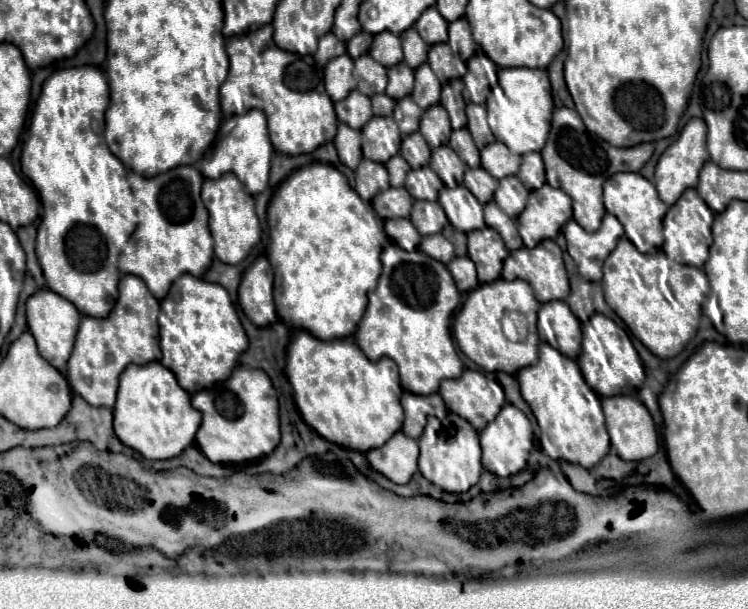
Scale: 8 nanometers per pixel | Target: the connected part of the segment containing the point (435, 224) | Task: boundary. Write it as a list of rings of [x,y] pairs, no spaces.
[[[414,201],[410,221],[418,229],[420,235],[440,233],[448,223],[444,209],[436,201]]]

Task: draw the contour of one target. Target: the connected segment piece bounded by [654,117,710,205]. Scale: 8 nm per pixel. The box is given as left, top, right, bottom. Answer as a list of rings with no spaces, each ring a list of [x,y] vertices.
[[[692,117],[684,125],[684,129],[680,131],[680,137],[658,159],[654,183],[656,183],[656,189],[658,189],[660,199],[666,205],[672,205],[682,195],[684,189],[696,187],[696,183],[698,183],[698,171],[702,169],[702,165],[708,159],[710,159],[710,155],[706,151],[706,123],[702,123],[700,117]]]

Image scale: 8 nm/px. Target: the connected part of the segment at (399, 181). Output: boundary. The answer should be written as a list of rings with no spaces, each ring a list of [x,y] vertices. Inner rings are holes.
[[[394,155],[394,159],[390,159],[386,163],[386,169],[390,173],[390,185],[392,187],[402,187],[404,179],[406,179],[406,173],[410,171],[410,165],[400,155]]]

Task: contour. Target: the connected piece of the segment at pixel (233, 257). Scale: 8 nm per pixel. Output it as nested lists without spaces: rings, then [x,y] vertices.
[[[222,175],[222,179],[204,179],[202,201],[210,213],[210,233],[214,239],[214,255],[228,265],[240,263],[260,241],[260,233],[262,233],[250,195],[244,191],[236,175]]]

